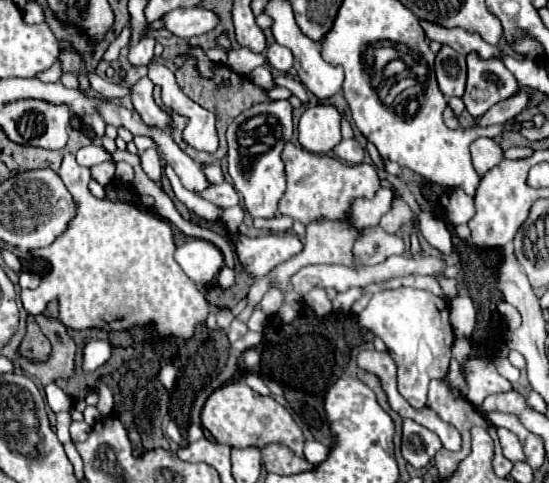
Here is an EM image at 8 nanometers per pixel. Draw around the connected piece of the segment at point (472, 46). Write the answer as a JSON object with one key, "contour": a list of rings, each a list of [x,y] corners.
{"contour":[[[420,20],[420,26],[430,40],[436,40],[440,44],[448,44],[460,54],[468,54],[472,50],[478,52],[480,58],[494,58],[500,54],[498,46],[484,42],[482,36],[476,32],[468,32],[464,28],[444,28],[444,26],[428,22],[428,20]]]}

